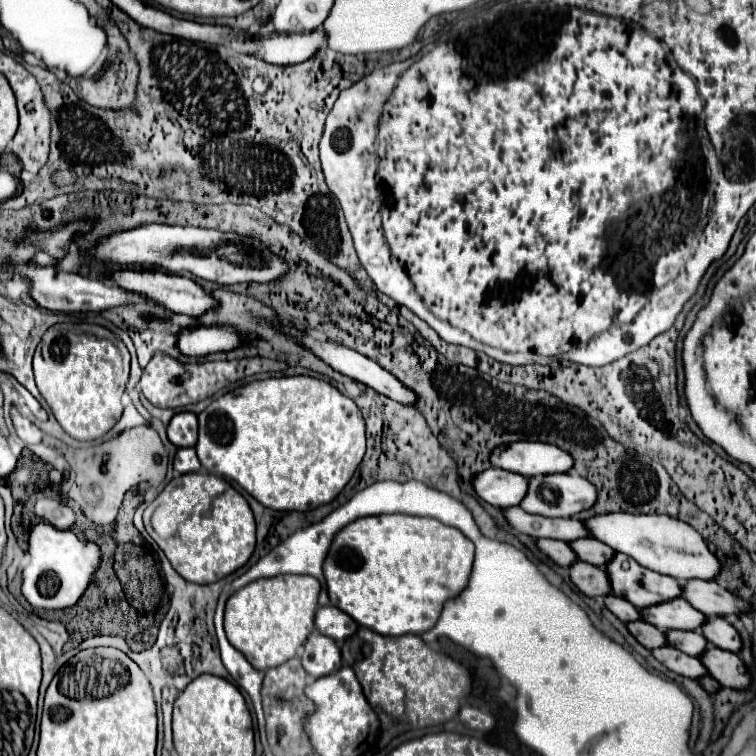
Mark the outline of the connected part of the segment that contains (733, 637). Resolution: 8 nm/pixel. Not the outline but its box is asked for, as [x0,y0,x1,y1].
[702,618,742,652]

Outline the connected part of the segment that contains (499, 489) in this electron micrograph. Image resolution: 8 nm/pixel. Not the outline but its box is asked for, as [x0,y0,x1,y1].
[474,468,528,508]

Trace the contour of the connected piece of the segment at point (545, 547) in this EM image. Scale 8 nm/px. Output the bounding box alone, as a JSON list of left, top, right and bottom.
[538,538,578,568]

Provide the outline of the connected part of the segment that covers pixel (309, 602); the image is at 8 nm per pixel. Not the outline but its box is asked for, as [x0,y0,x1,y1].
[224,576,320,670]

